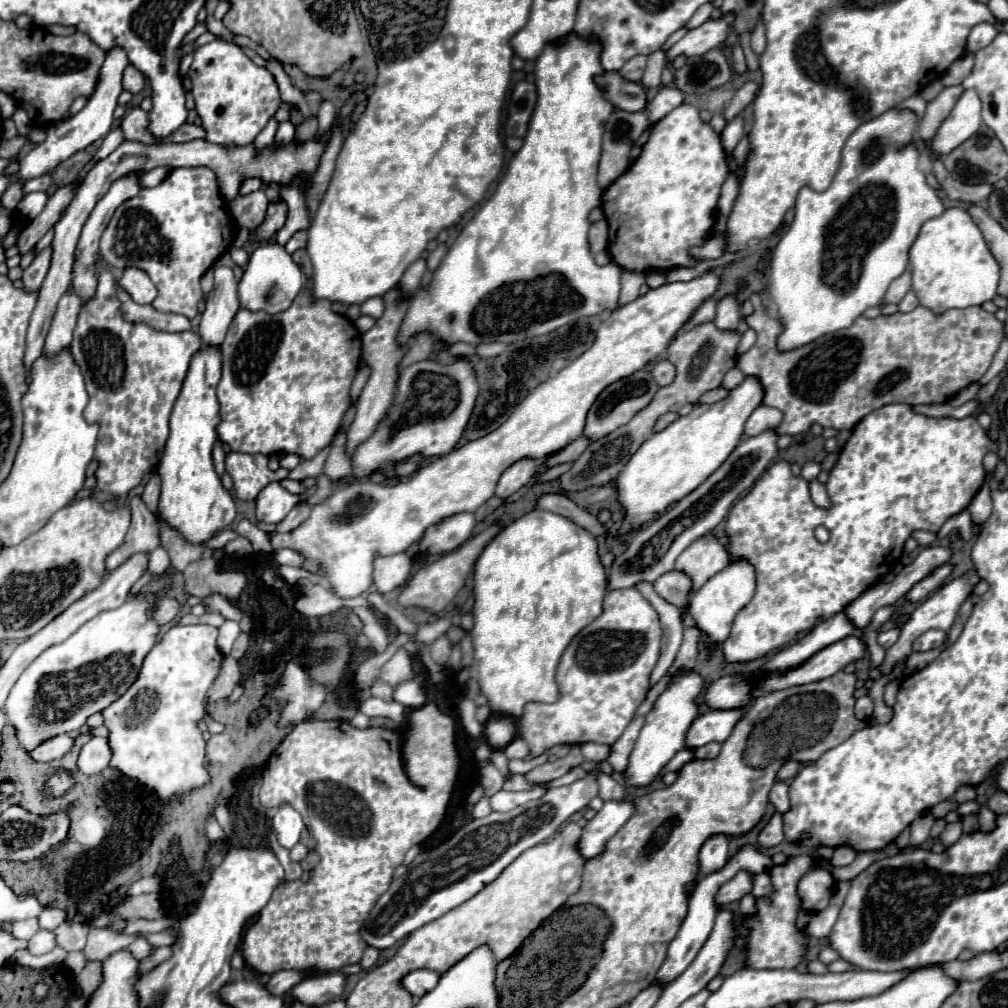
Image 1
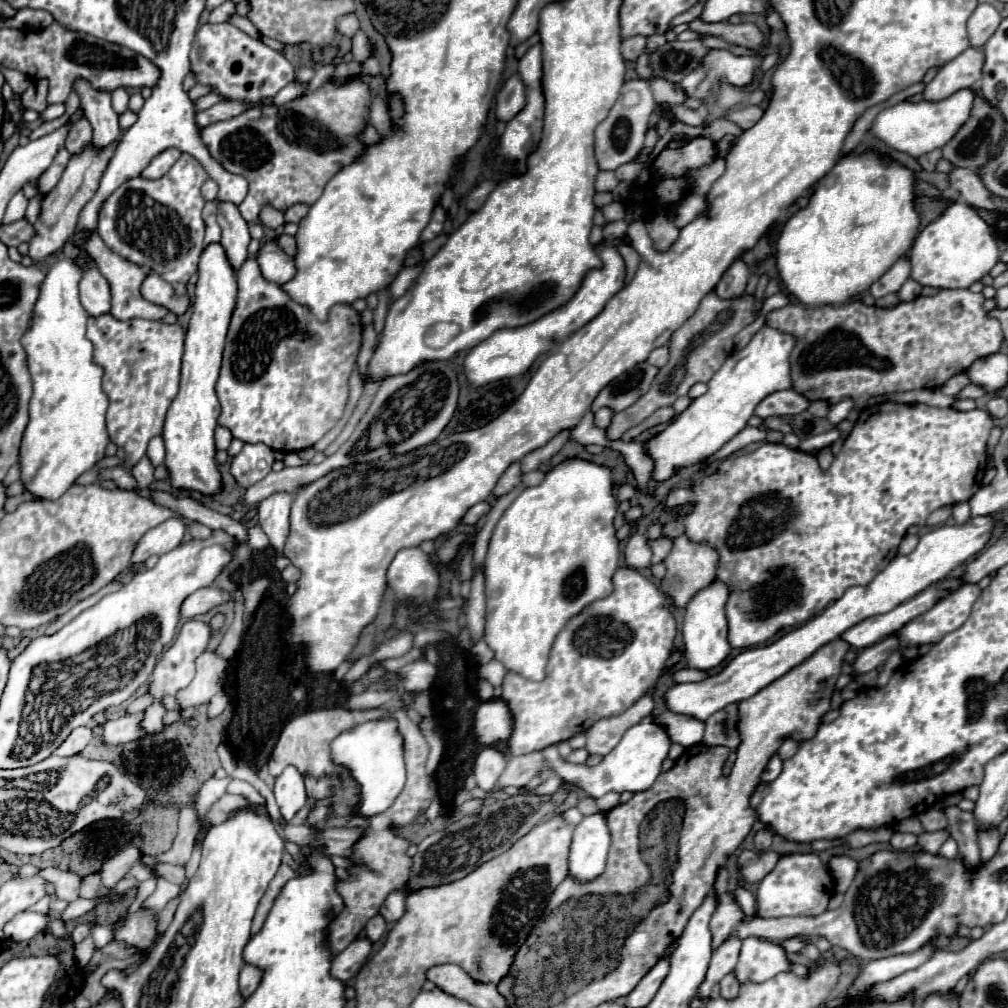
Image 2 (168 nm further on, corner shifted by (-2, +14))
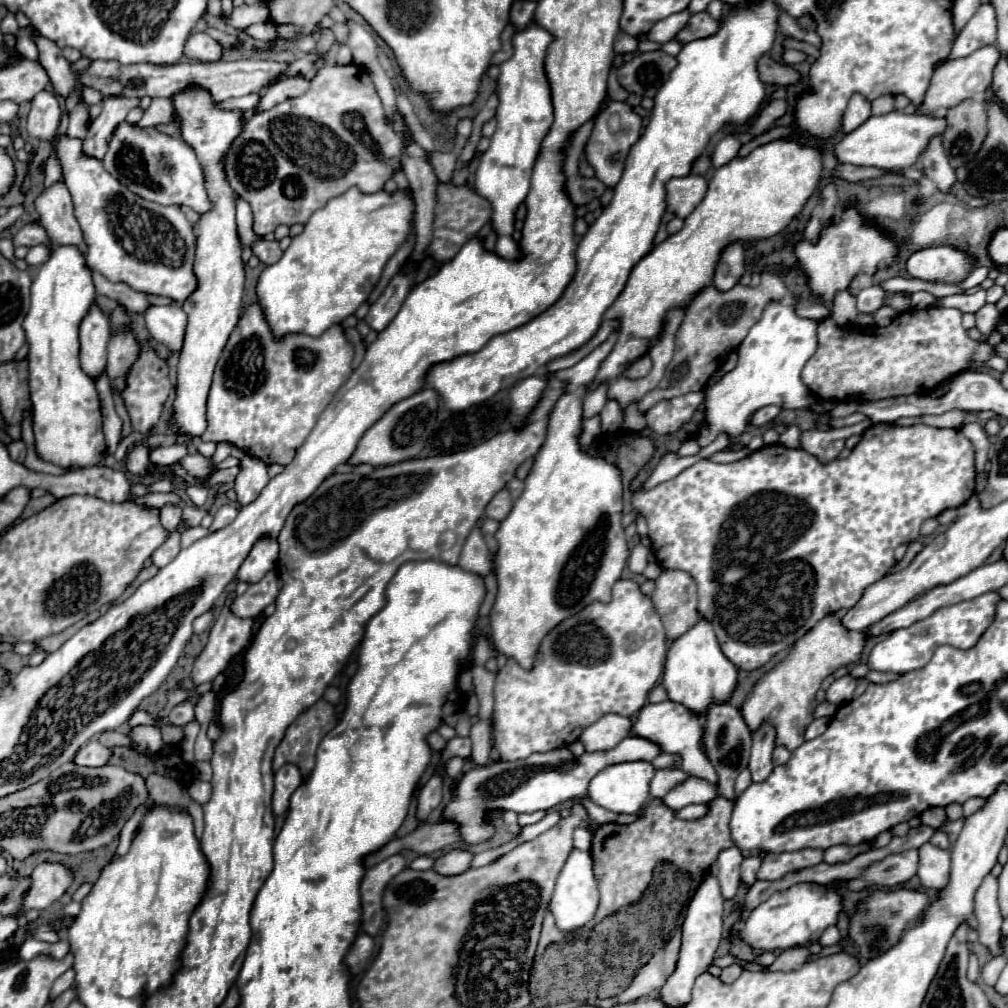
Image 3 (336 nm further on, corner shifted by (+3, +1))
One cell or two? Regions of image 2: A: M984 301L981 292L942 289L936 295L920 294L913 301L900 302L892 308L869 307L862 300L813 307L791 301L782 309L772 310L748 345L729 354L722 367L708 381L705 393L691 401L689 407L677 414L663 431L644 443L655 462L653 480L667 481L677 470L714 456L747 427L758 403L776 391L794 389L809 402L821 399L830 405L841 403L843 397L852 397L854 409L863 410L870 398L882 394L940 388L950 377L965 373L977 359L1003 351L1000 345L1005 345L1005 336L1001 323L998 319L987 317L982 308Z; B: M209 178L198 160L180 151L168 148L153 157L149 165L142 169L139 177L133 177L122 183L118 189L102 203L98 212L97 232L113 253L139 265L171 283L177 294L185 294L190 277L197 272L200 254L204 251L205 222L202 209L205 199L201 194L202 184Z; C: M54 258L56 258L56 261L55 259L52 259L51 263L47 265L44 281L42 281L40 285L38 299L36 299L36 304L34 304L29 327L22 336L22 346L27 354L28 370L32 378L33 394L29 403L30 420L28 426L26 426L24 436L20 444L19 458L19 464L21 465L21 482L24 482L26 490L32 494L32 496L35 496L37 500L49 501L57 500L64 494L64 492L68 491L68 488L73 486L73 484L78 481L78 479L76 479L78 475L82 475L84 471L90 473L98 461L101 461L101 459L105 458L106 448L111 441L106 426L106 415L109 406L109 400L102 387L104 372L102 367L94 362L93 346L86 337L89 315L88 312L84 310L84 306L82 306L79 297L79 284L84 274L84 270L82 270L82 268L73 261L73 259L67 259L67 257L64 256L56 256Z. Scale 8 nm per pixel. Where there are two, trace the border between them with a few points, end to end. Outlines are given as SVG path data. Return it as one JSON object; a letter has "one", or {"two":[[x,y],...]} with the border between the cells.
{"A":{"two":[[765,324],[790,332],[796,338],[795,345],[790,354],[790,375],[793,388]]},"B":{"two":[[183,154],[162,176],[155,179],[140,176]]},"C":"one"}

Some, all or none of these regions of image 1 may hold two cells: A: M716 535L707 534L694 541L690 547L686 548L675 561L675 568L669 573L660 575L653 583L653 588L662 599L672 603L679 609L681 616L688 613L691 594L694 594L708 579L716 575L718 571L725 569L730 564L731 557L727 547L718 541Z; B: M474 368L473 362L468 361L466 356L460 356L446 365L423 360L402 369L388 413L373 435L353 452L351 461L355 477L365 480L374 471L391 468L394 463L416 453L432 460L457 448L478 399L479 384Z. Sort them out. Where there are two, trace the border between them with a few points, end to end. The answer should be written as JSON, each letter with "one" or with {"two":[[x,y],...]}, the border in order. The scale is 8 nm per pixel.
{"A":{"two":[[675,567],[677,570],[685,572],[691,578],[691,593]]},"B":"one"}

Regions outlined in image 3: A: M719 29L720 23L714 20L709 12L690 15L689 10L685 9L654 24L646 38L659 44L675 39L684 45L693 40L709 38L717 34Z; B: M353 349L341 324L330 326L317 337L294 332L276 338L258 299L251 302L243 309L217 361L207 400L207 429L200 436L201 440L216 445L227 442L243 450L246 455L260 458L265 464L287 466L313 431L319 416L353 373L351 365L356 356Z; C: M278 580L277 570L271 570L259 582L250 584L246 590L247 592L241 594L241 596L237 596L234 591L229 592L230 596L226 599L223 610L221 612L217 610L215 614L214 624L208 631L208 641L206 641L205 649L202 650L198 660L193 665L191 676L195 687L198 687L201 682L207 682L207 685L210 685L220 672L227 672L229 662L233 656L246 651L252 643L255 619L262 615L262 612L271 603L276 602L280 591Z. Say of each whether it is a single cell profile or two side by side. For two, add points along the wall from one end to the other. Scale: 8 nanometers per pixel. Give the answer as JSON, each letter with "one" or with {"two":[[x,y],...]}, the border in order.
{"A":{"two":[[690,15],[688,22],[676,34],[675,38]]},"B":"one","C":{"two":[[236,595],[229,602],[229,609],[239,617],[250,617],[254,620]]}}

